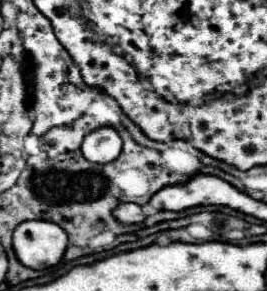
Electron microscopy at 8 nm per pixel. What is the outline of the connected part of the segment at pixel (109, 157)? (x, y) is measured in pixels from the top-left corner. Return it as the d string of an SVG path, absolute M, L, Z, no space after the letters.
M102 126L84 136L80 150L86 160L96 164L106 164L118 158L122 150L122 138L112 126Z

